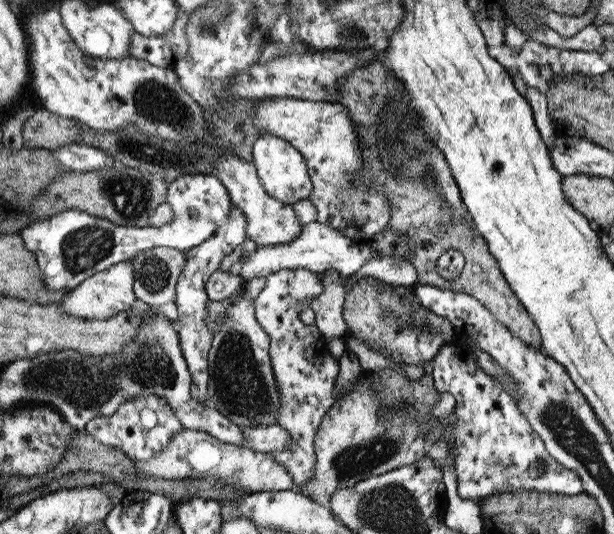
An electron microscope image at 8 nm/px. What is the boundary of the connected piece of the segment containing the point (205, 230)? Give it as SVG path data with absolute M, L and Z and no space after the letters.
M191 174L170 181L166 202L172 211L171 222L159 228L117 226L78 210L66 210L31 223L19 235L26 249L33 252L39 264L45 287L55 292L77 287L94 274L101 273L153 247L169 247L183 253L205 243L217 227L227 225L231 209L229 192L212 174Z

